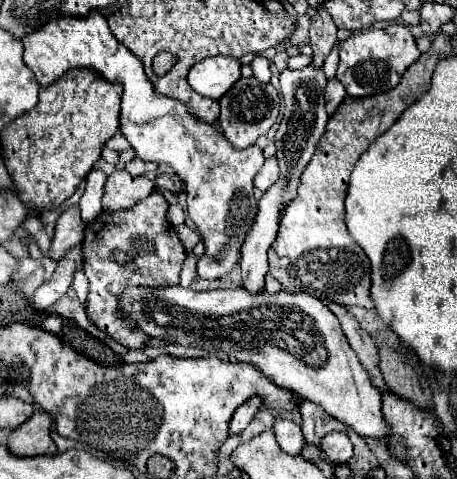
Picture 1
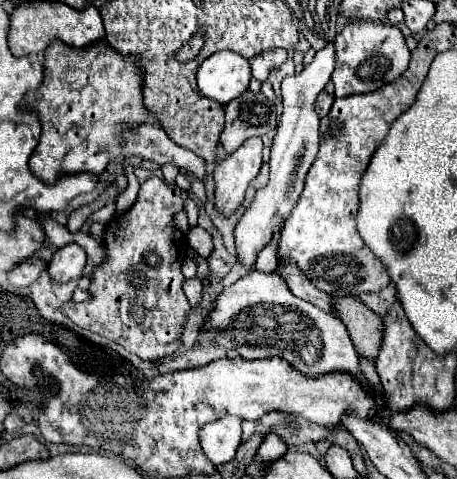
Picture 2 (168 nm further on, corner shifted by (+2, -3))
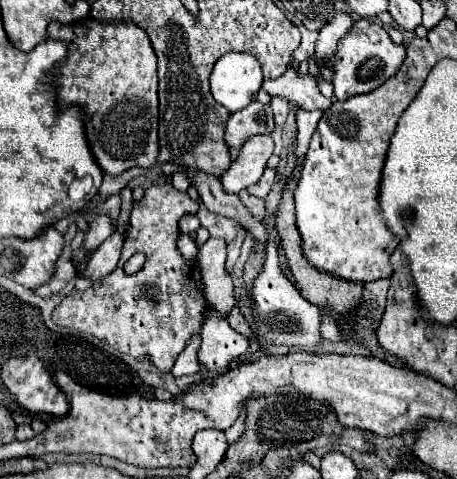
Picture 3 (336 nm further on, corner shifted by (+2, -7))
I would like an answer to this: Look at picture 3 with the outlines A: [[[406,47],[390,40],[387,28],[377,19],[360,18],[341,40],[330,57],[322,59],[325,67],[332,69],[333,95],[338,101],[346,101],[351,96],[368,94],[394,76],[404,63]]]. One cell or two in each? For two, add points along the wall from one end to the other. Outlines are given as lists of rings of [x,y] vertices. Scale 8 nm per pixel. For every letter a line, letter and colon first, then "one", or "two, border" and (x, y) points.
A: one

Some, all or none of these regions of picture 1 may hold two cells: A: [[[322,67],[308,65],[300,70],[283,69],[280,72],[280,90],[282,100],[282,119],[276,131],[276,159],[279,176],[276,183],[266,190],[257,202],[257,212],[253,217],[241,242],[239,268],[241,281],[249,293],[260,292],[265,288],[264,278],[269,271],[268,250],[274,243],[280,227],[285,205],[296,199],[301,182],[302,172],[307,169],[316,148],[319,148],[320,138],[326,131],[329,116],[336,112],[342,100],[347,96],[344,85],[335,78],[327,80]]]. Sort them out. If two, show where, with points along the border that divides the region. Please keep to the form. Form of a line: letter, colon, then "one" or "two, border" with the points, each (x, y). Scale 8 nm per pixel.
A: two, border (327, 80), (324, 89), (324, 108), (328, 116)

